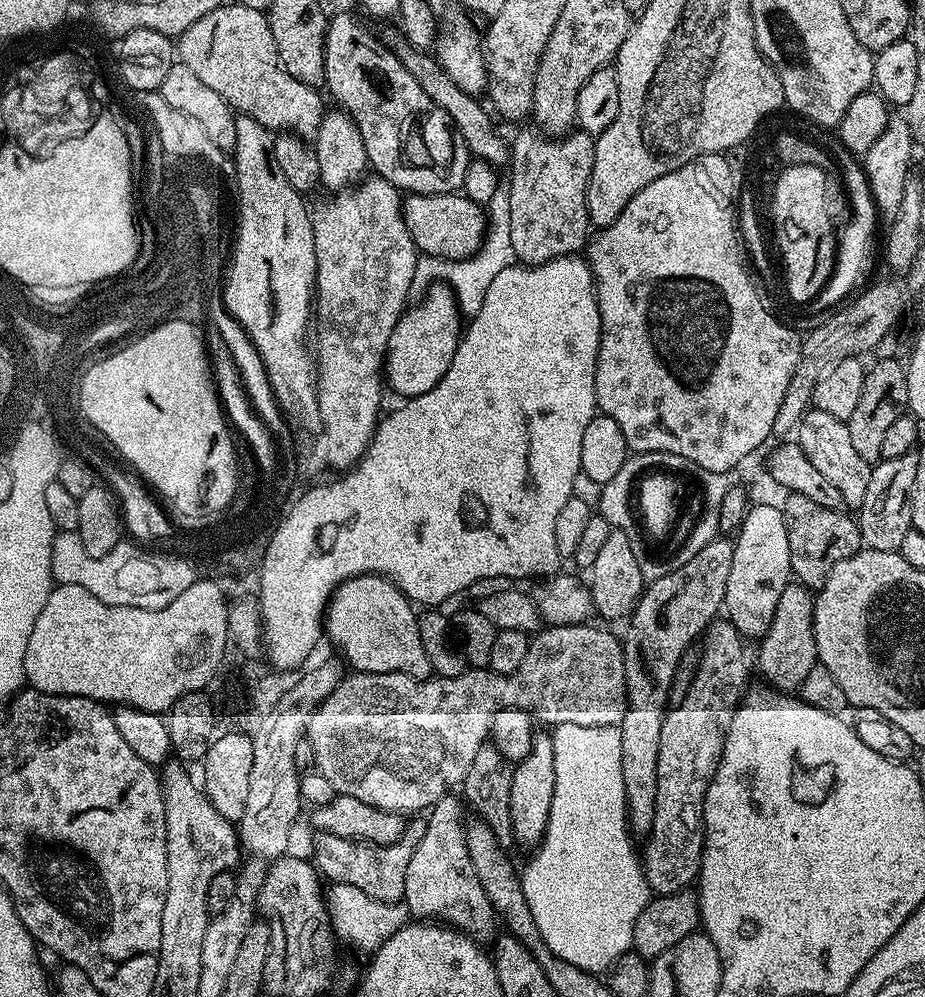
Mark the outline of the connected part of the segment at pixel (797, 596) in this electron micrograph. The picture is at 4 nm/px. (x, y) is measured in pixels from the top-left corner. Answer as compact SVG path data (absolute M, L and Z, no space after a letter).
M789 582L782 590L782 598L778 598L778 606L774 606L774 618L764 636L759 637L760 653L755 653L754 664L769 680L773 689L784 694L792 694L799 689L802 678L810 674L810 670L818 662L816 639L812 629L812 605L814 596L809 589L799 582Z

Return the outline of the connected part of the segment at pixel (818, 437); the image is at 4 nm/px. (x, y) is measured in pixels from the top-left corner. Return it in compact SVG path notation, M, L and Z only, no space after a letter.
M812 406L800 419L799 432L798 443L806 458L810 458L810 466L814 466L814 470L818 470L818 474L822 474L822 478L830 481L830 486L834 486L834 490L842 494L844 503L849 509L860 509L862 498L866 498L866 486L870 486L873 465L863 460L854 450L847 423L834 418L834 414L826 414L826 410L818 410Z

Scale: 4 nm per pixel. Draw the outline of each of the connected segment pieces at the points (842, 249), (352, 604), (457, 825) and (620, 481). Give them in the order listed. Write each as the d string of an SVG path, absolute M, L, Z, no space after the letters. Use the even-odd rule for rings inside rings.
M834 138L832 140L831 144L828 144L828 151L835 160L837 169L843 170L842 180L850 198L851 218L844 230L842 228L839 233L836 264L832 269L831 278L825 284L823 291L814 300L809 301L807 305L806 311L812 316L818 316L822 313L822 315L825 315L832 310L830 309L832 306L837 307L840 303L843 303L850 292L855 293L866 282L864 280L870 270L876 220L878 221L876 204L873 202L872 191L869 190L869 182L864 174L863 165L853 153L845 149L844 144L839 139Z
M369 574L341 580L326 609L326 636L336 643L337 650L348 659L349 669L357 672L401 672L416 680L426 680L433 675L430 658L426 658L426 646L422 646L417 609L404 591L387 576Z
M456 794L432 805L426 816L426 834L422 834L422 842L418 842L418 850L414 850L410 866L406 866L403 903L421 921L451 926L477 942L491 941L498 932L497 915L490 898L486 898L486 890L482 890L482 882L478 882L478 874L474 874L470 850L466 850L464 808L466 812L465 801Z
M633 453L629 455L629 458L622 464L617 474L614 474L613 478L610 478L610 482L601 485L599 502L596 507L597 513L604 517L606 522L611 525L615 531L622 532L626 535L626 538L629 539L630 547L633 548L634 558L637 559L638 570L641 570L646 582L662 578L663 575L668 574L671 570L684 566L690 562L690 559L694 558L703 547L708 546L710 542L719 537L721 524L719 521L719 511L722 506L722 501L726 498L727 491L734 488L738 482L738 480L736 480L737 473L735 471L710 471L696 468L694 474L703 483L702 488L705 496L704 510L689 532L685 544L681 546L675 556L666 562L658 562L648 557L646 546L642 542L643 533L637 522L633 507L632 510L630 508L630 502L632 506L632 493L636 481L650 468L648 467L650 460L651 457L647 453ZM720 484L724 484L724 492L720 492Z

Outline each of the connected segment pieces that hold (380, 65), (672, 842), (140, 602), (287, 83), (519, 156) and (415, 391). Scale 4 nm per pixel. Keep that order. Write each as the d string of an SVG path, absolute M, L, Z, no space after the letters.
M348 12L333 15L328 21L328 33L324 39L324 79L339 107L347 112L361 131L371 171L396 185L405 193L435 192L455 193L463 189L466 166L470 153L462 134L454 126L450 114L442 110L424 93L422 86L414 82L410 70L398 62L387 43L384 44L363 24Z
M717 618L704 630L701 660L681 704L667 709L662 722L662 742L658 742L658 798L654 806L654 826L642 844L642 867L649 889L656 896L674 896L685 891L700 875L704 849L704 799L708 784L724 757L724 743L730 722L742 703L748 684L750 652L744 649L745 637L727 618Z
M57 531L50 554L52 579L56 584L73 584L90 590L94 598L114 606L135 608L165 608L182 590L190 587L198 578L191 559L180 556L163 556L160 552L147 552L147 547L136 542L122 542L102 558L86 554L79 532Z
M221 2L178 38L178 60L233 110L262 122L262 126L305 138L315 137L319 130L326 113L324 100L313 85L298 82L280 65L264 12L242 2Z
M531 130L532 132L520 132L516 137L510 140L510 169L512 173L506 176L506 187L508 189L508 197L510 198L510 246L514 246L514 254L517 261L525 266L533 264L545 264L554 258L562 258L563 256L575 256L585 251L586 245L590 239L590 221L588 218L588 183L590 182L590 174L594 170L594 150L596 149L596 141L588 133L579 130L573 130L559 138L553 138L539 130Z
M431 284L417 300L420 301L416 305L413 303L398 318L384 355L383 375L387 387L389 384L400 398L426 394L426 390L434 390L434 386L438 386L442 374L450 370L454 350L462 335L462 313L456 304L455 292L447 284Z

